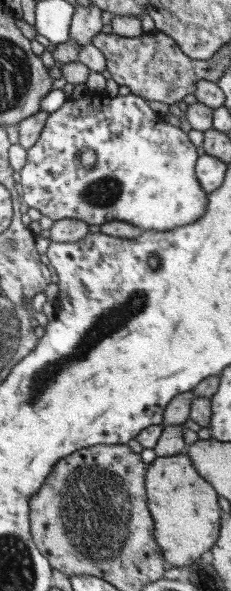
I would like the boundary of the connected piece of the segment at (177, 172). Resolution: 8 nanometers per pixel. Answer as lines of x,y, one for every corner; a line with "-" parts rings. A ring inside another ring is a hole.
89,90
79,99
69,98
65,101
59,110
50,113
47,122
45,122
45,128
41,132
41,137
37,139
37,142
26,149
27,157
25,166
20,170
19,178
21,178
21,194
23,194
23,202
29,206
39,210
42,216
47,216
51,220
61,220
65,218
73,218
82,220
88,225
98,224
101,226
106,222
112,220
123,221
141,227
145,231
168,231
177,226
182,227
188,225
190,222
195,222
200,216
203,216
206,211
207,204
207,192
205,192
197,180
195,167
198,159
197,147
189,140
187,134
179,127
173,127
163,120
162,115
155,113
151,106
150,101
142,96
129,93
126,96
116,95
115,97
109,97
104,92
93,92
-
83,147
92,148
97,154
97,162
91,168
85,168
76,156

